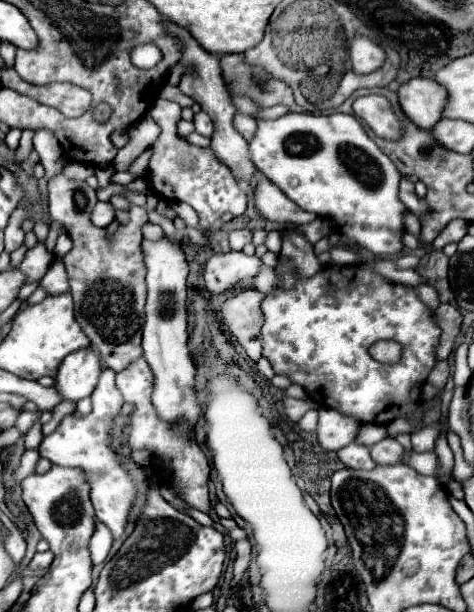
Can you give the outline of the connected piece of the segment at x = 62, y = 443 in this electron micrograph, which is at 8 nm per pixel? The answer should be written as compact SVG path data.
M109 368L101 370L101 378L95 386L91 402L93 402L91 414L85 418L77 418L73 414L66 415L57 429L43 438L43 442L39 446L39 454L49 458L53 464L79 466L87 472L89 482L91 482L91 502L95 508L95 516L97 516L97 520L105 522L111 528L113 538L119 538L123 534L127 514L129 514L129 508L131 508L131 502L133 502L137 490L135 490L133 478L125 474L125 470L119 464L117 454L109 446L109 430L113 424L113 418L119 414L119 410L123 406L123 398L115 388L113 370L109 370Z

